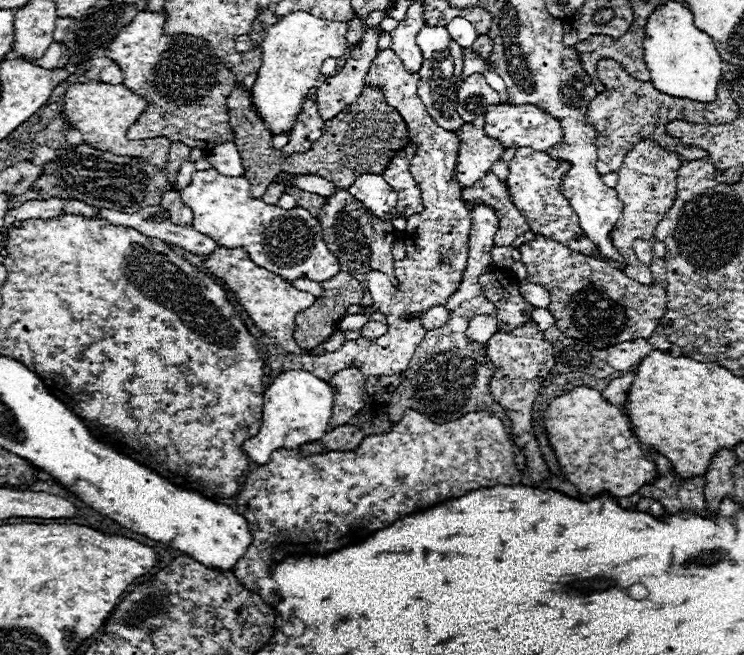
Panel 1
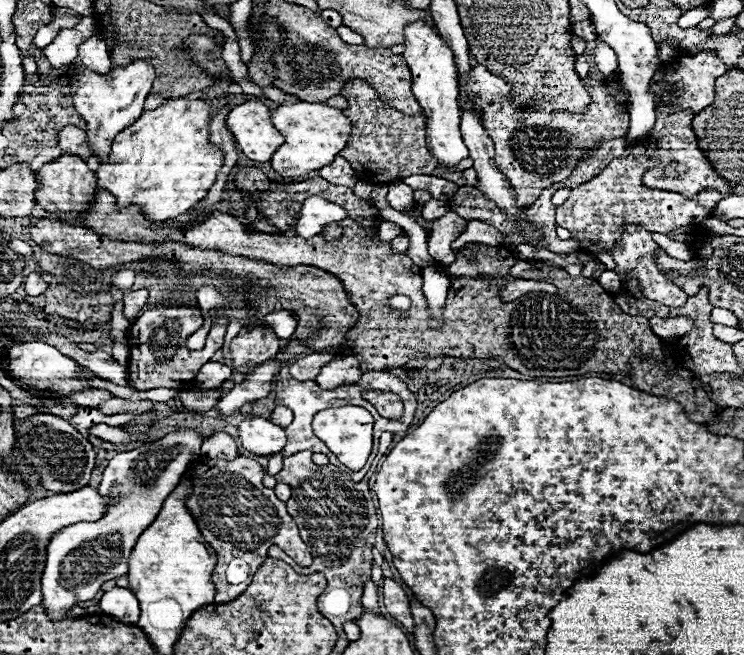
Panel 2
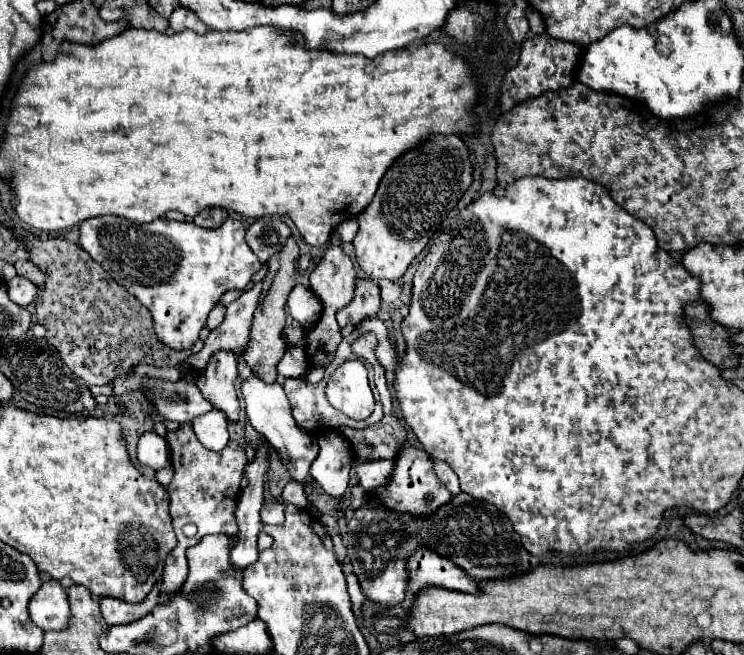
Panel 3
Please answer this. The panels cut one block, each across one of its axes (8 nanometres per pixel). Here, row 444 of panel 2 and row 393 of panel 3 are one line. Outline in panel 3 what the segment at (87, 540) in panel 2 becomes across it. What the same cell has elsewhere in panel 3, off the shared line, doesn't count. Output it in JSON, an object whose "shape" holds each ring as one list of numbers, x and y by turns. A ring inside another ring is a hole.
{"shape":[[144,378,140,384,144,396,152,400,154,412,164,420,192,422,196,416,212,410,212,404,204,400,194,382,170,382]]}

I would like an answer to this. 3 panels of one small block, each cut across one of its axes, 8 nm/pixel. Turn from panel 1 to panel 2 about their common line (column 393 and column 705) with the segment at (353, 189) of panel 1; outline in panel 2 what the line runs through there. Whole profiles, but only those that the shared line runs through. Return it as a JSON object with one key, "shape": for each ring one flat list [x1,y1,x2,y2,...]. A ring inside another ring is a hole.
{"shape":[[624,154,612,160,596,178,572,188,570,198,556,208,556,224,574,232,580,244,596,244,608,250,620,240,622,224,640,224,650,232,672,234,678,228,700,224,722,200,722,192,718,190,702,190,698,196,686,198,676,192,648,188,638,180,638,160,642,160,642,156]]}

